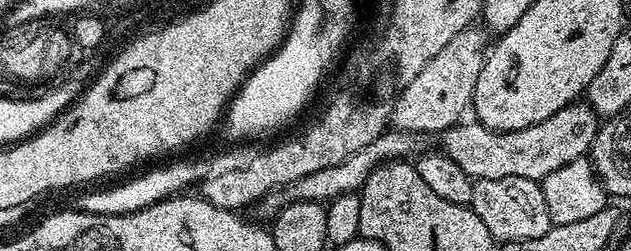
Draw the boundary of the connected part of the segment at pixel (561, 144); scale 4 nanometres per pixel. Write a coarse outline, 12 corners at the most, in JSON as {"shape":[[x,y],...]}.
{"shape":[[586,102],[525,130],[460,122],[441,151],[472,181],[584,159],[601,127]]}

